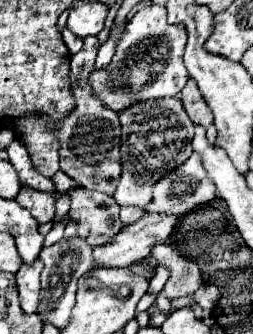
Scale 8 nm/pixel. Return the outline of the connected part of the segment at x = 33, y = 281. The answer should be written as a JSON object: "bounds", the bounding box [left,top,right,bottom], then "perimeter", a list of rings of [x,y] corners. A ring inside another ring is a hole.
{"bounds":[16,258,44,312],"perimeter":[[[38,258],[32,266],[22,264],[20,270],[16,272],[16,288],[20,294],[20,306],[24,312],[36,312],[42,268],[44,268],[44,264]]]}

